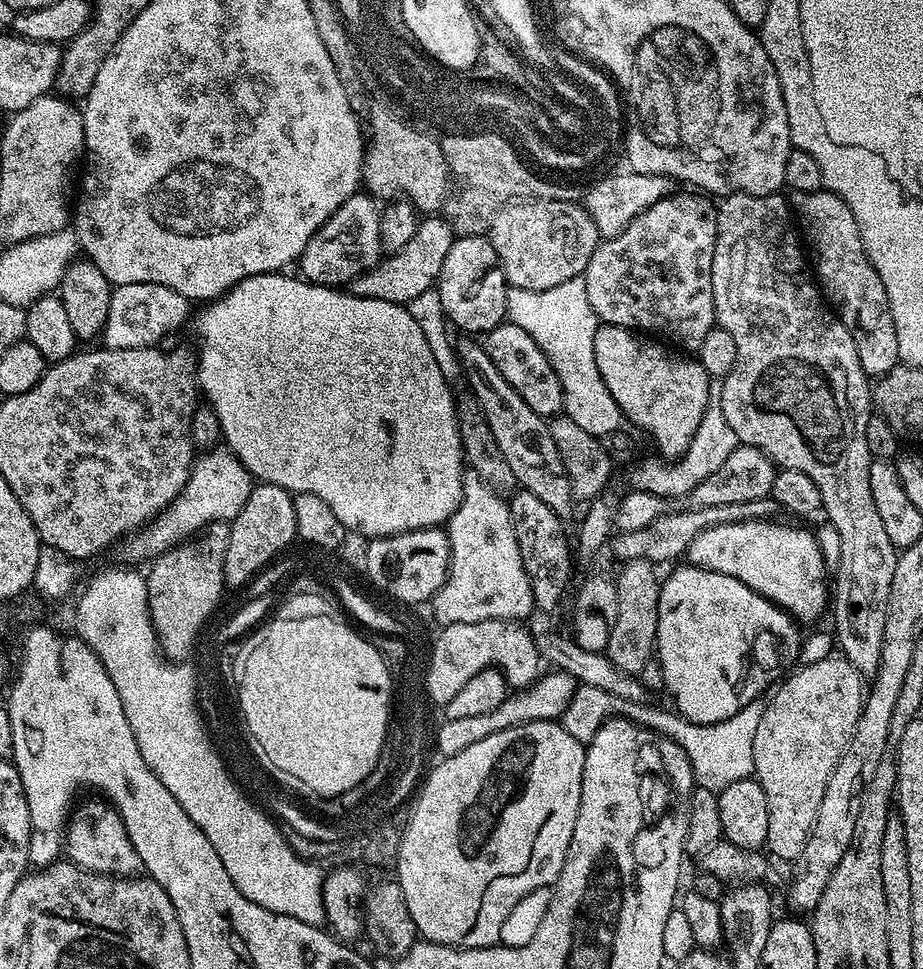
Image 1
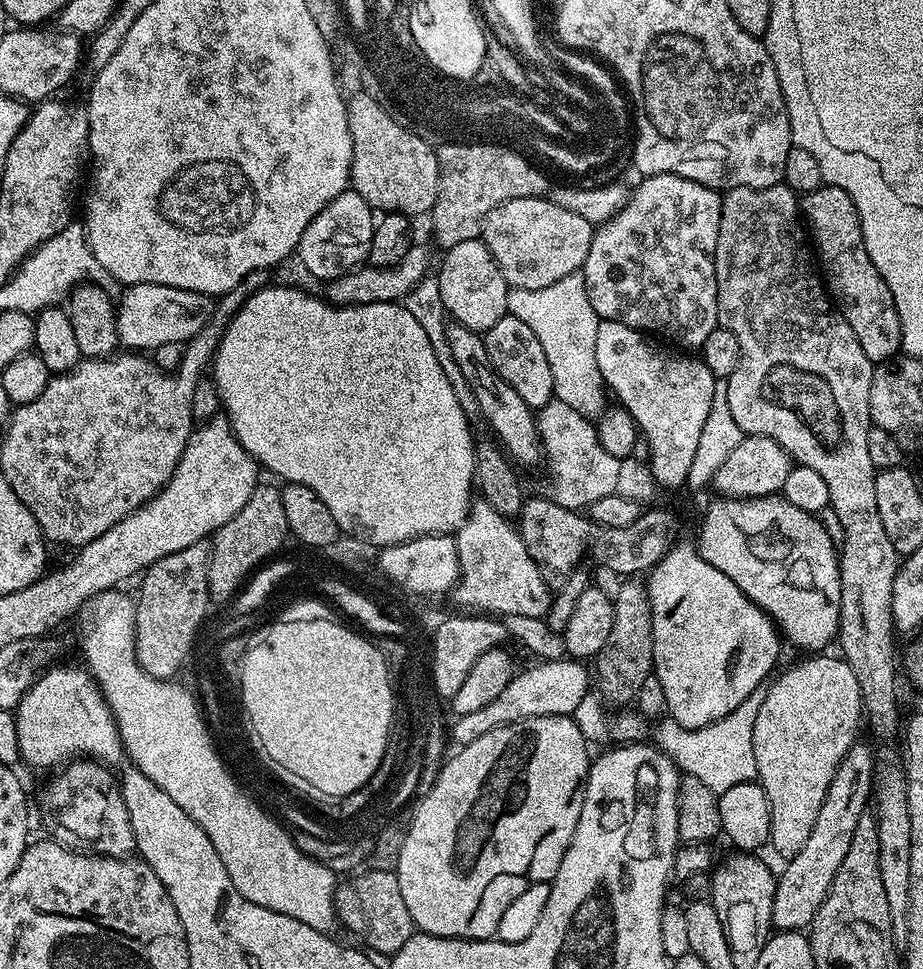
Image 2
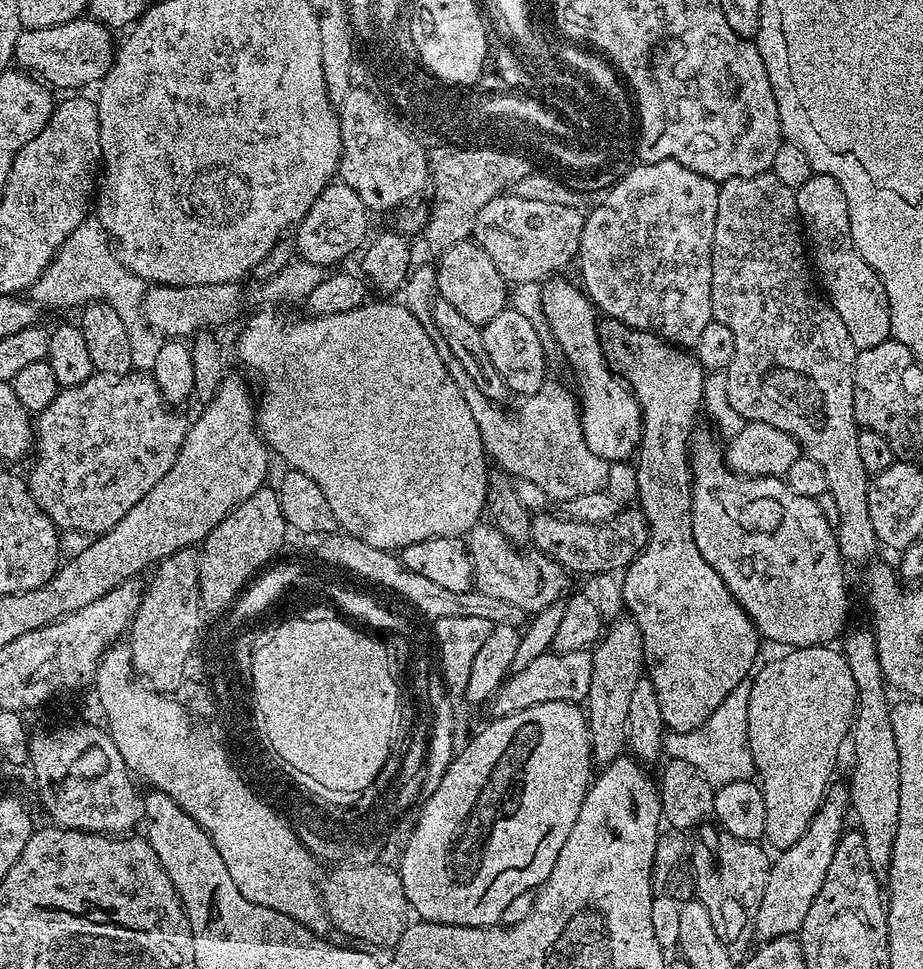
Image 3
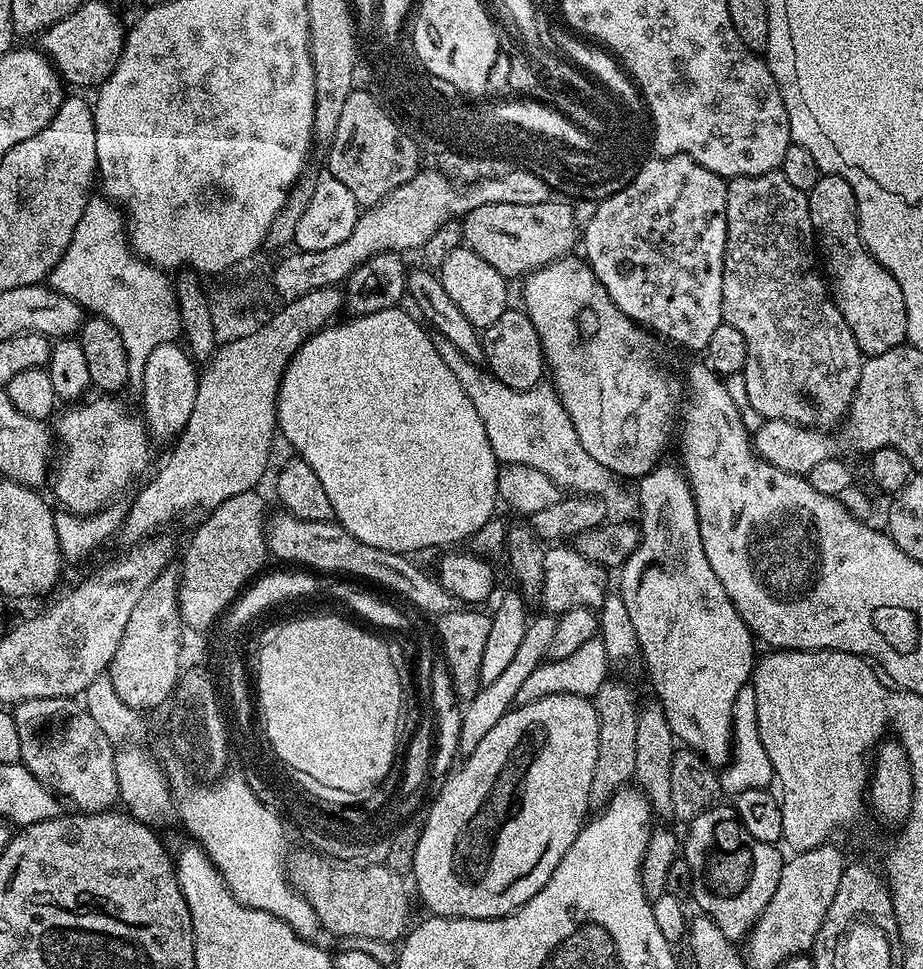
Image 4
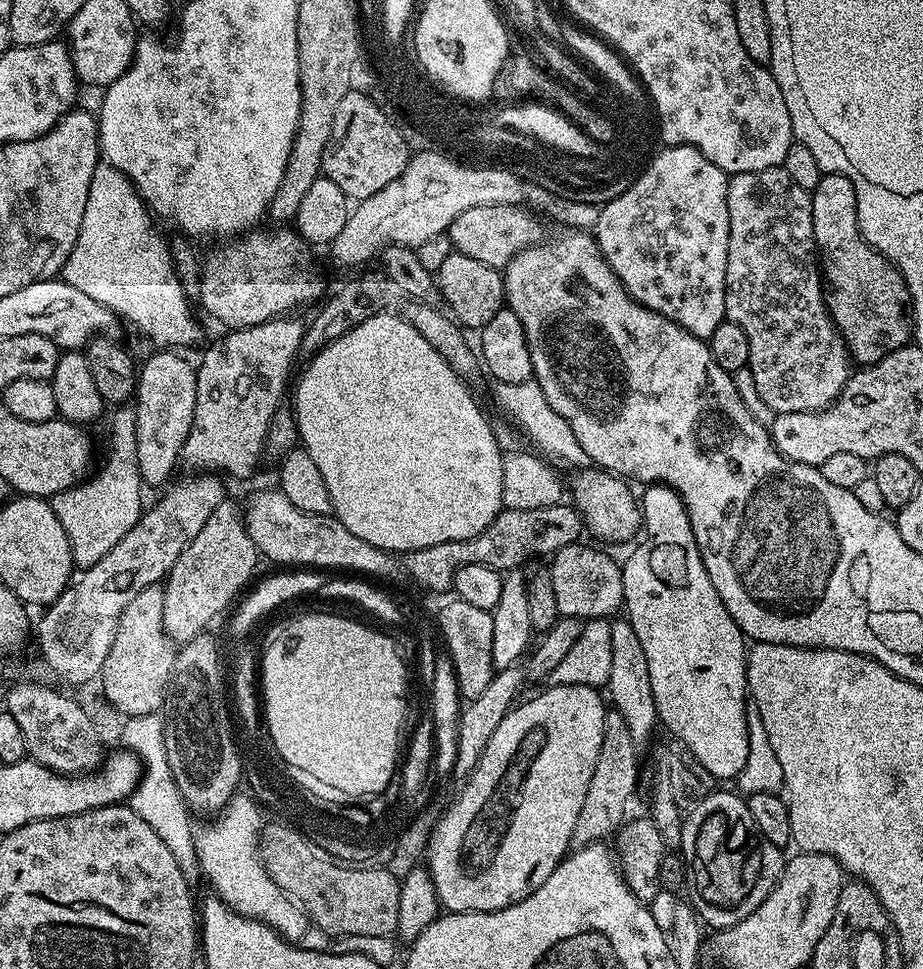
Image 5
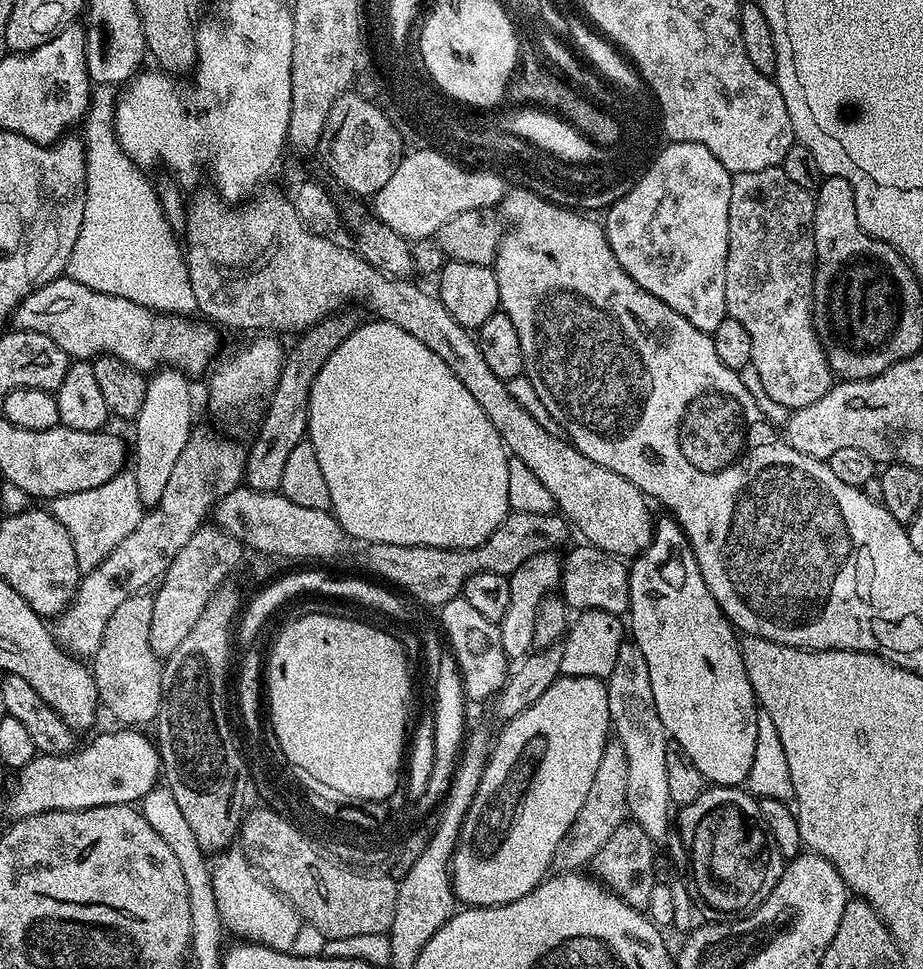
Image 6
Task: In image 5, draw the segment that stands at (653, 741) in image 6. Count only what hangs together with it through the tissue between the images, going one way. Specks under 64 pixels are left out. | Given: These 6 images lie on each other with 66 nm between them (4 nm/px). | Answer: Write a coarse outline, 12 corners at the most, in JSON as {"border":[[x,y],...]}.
{"border":[[611,621],[606,690],[632,740],[658,726],[650,670],[634,628]]}

